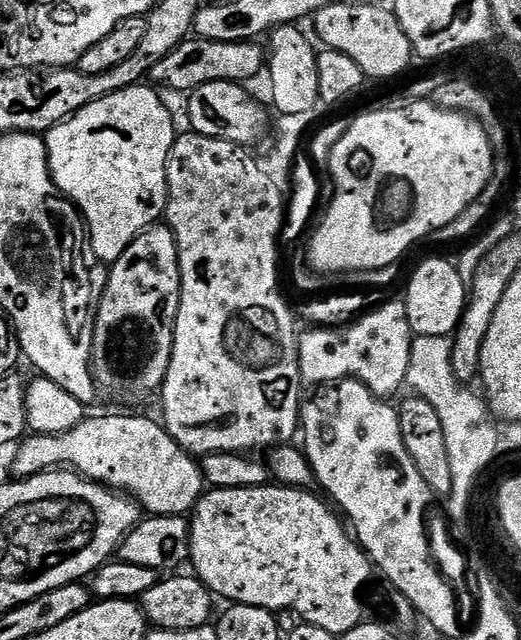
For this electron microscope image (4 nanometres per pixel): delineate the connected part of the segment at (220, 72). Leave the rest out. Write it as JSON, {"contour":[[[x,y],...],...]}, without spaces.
{"contour":[[[189,37],[184,40],[174,53],[162,57],[158,65],[154,65],[150,79],[161,88],[169,87],[172,91],[190,93],[196,87],[206,85],[210,81],[226,81],[227,83],[243,84],[244,79],[252,79],[263,72],[266,67],[266,51],[260,48],[256,41],[247,43],[231,43],[230,41],[210,41],[199,37]]]}

